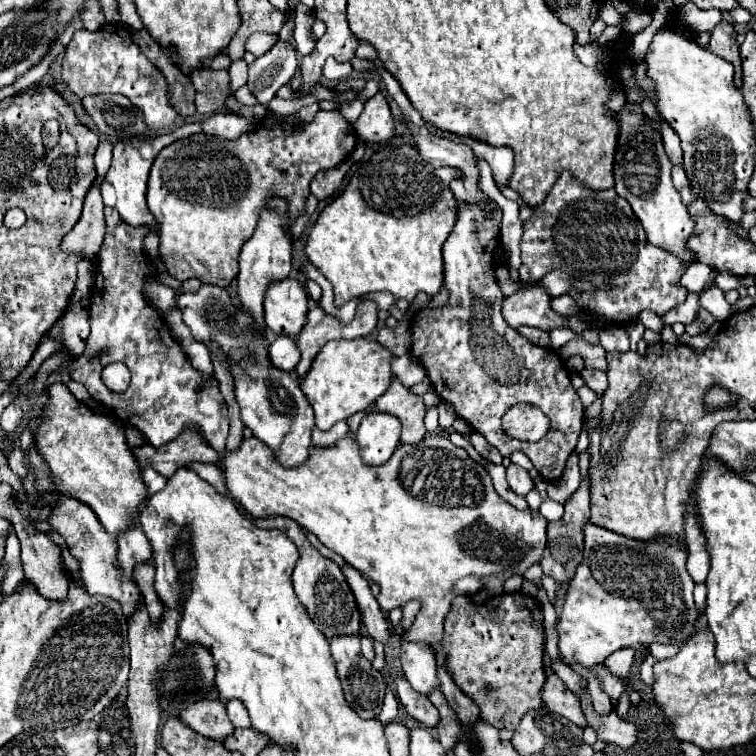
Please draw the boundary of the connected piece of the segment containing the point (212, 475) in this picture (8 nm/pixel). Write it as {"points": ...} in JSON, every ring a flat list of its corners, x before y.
{"points":[[193,461,187,465,191,471,199,473,199,477,203,477,207,483,211,483,215,489,219,489,223,495,227,495,227,489,225,489,225,477,223,477,223,471,217,467,217,465,211,465,211,463,199,463,199,461]]}

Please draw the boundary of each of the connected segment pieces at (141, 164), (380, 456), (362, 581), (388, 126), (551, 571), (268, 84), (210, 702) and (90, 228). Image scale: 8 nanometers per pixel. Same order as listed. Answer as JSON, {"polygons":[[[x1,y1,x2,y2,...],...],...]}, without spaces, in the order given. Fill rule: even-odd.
{"polygons":[[[199,121,187,123,179,127,173,132,163,133,157,137,133,137,131,141,117,141,113,147,113,161,111,167,105,175,105,179,115,187,117,193,117,211,123,217,123,221,127,221,129,225,151,225,155,229,155,217,151,217,151,211,147,209,145,203,145,193,147,193,147,179,149,179,149,169,155,161,155,157,159,155,159,151,167,145,171,145,173,141,188,137,192,134,201,133,202,127]],[[381,411,367,413,355,435,361,447,363,461,369,465,383,465,401,443,399,435,401,435,401,421,395,415]],[[351,565,343,567,343,575,347,577,347,583,349,583,349,587,355,595,355,603,357,603,359,613,361,613,361,623,365,625,367,633,375,641,387,645,389,623,385,619,385,613,379,609,377,599,373,597,371,589,369,589,369,581,357,569,353,569]],[[383,93,367,99,363,113,355,121,355,134,369,143,389,141,395,135,395,121]],[[589,477,583,479,579,489,567,499,563,519,547,525,547,547,539,565,543,573,551,575,557,583,567,583,571,579,571,573,575,571,575,565,579,565,579,561,583,559,583,525,589,521,587,483,589,483]],[[275,43,265,55,249,65,249,89,261,105,267,105,279,87,289,83,297,71,297,51,289,43]],[[201,697,193,701,181,701,179,709,179,717,183,719,183,723,203,737,223,741,235,729,227,717,225,705,219,699]],[[93,187,83,205,83,213,71,233,63,237,61,249,67,253,77,253,83,259,93,259,105,237,105,219,103,219,103,199,97,187]]]}

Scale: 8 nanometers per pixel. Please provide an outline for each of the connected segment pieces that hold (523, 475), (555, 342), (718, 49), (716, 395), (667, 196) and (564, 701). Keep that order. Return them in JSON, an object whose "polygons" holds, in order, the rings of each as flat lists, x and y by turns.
{"polygons":[[[513,463,507,467,507,481,509,481,509,487,521,497,525,497,533,489,533,479,529,477,529,473]],[[555,329,555,331,549,333,549,337,551,337,551,347,553,347,553,349,559,349,561,345,565,345,567,341,571,341,571,339,577,337,577,335,567,333,567,329]],[[723,19,711,33,711,39,709,39,709,51,723,57,725,61,733,63,735,67,735,87,741,87,741,59,739,59,739,45,735,43,735,29,731,25,731,21]],[[713,385,711,389,707,389,707,395,703,397,703,401,709,405,709,409,727,409,731,405,737,405,737,397,731,395,721,385]],[[621,109,615,111,613,117,619,121,619,141,615,151,615,191,619,197,627,199,633,213,641,221,647,239,669,253,675,253,681,261,693,261,695,255,687,249,685,239,691,235,693,221,687,213,687,207,681,203,681,195,671,183,671,161,663,149,661,133,653,127,651,119,641,111]],[[557,675,547,677,547,681,541,689,541,701,551,713,563,715,579,727,587,727,579,699,565,687,565,683]]]}

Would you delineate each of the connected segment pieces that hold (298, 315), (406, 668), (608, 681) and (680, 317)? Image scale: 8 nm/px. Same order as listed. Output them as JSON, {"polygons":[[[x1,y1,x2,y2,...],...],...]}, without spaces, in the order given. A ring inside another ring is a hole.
{"polygons":[[[297,279,275,281,265,291,265,323,277,335,299,335,307,321,309,295]],[[403,643,401,645,401,665,403,675,411,687,423,695,439,687,435,651,427,643]],[[597,665,593,671,603,679,605,693,607,693,613,701,617,701,617,699,621,697,621,693,623,693,623,683,621,683,617,677,613,677,613,675,603,667,603,665]],[[687,293,685,303,679,305,677,309,667,311,665,315,661,315,661,321,665,325,673,325,677,321,683,323,683,325,687,325,687,323,691,323,695,319,695,315,697,315,699,309,701,309,701,305,699,305,699,293]]]}

